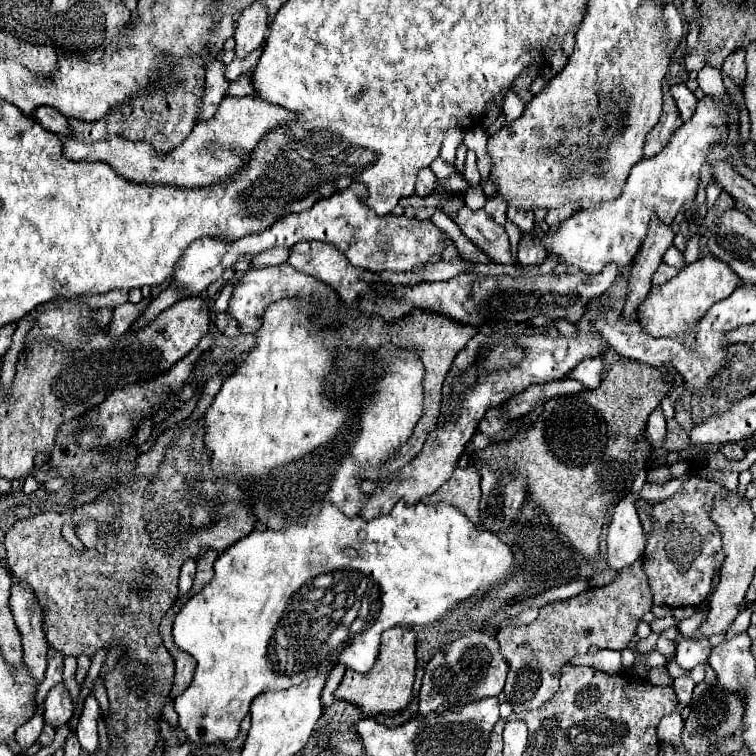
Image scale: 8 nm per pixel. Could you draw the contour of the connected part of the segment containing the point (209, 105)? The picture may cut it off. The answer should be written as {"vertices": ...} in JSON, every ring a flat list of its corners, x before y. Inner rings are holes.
{"vertices":[[213,60,211,64,207,64,207,78,203,84,203,98,201,98,197,122,209,120,215,114,217,106,225,98,227,88,229,88,229,82,223,76,223,62]]}

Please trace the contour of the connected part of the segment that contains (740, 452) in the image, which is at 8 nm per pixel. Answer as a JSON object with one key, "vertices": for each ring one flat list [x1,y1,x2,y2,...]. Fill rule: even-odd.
{"vertices":[[721,444,719,450,729,458,729,460,741,460,745,456,745,450,735,446,735,444]]}

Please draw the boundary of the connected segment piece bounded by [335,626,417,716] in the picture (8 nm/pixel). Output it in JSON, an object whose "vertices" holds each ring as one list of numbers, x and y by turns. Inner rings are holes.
{"vertices":[[395,626,383,632,379,658,373,668,365,674,357,674,347,670,339,688,335,690,335,698,355,704,363,716,375,716,381,712,401,712,411,702,411,690,415,680,415,634,409,626]]}

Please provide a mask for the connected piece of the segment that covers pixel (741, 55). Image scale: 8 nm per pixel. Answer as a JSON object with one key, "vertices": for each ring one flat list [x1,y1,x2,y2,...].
{"vertices":[[737,50,735,54,731,54,725,62,723,62,723,68,721,68,739,88,743,86,745,82,745,52]]}

